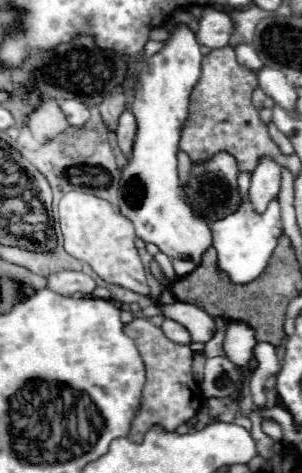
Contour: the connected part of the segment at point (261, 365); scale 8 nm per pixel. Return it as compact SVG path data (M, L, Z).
M258 342L254 348L254 358L256 358L256 368L250 374L248 386L252 392L252 400L258 408L266 406L266 394L264 394L264 382L278 374L280 370L280 360L278 360L278 350L270 342Z

